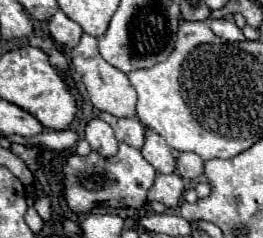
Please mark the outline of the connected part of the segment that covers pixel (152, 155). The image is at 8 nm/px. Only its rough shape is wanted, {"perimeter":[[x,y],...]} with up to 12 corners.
{"perimeter":[[146,130],[142,156],[160,174],[174,172],[174,156],[152,130]]}

